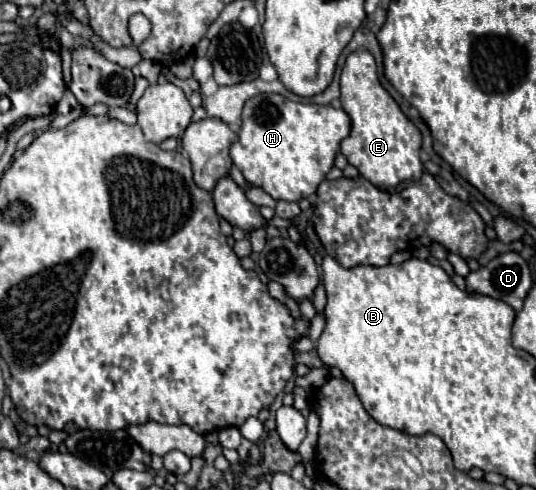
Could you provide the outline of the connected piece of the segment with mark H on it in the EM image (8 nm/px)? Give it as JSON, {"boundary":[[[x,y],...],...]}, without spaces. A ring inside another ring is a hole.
{"boundary":[[[258,94],[244,104],[242,128],[238,140],[230,146],[230,158],[240,168],[248,184],[262,188],[274,200],[298,202],[304,196],[312,196],[318,184],[326,178],[328,170],[334,166],[334,158],[340,142],[350,134],[350,118],[344,110],[318,104],[292,102],[280,94]]]}

